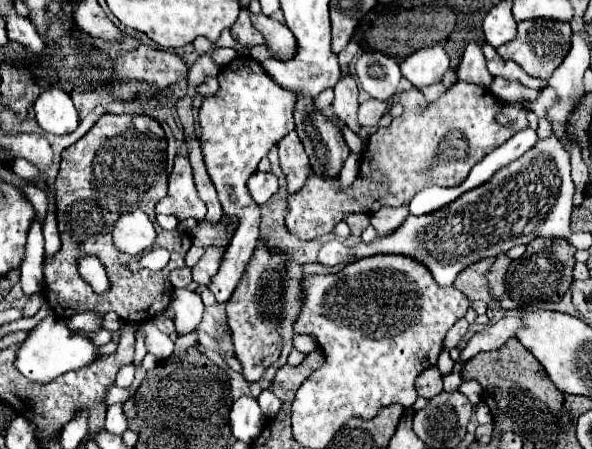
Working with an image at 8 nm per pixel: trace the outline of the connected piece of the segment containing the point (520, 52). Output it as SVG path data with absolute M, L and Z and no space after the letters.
M530 20L530 22L520 22L518 24L518 34L512 42L504 44L498 48L498 54L504 60L514 60L520 64L530 76L534 78L550 78L552 72L562 64L566 52L570 50L570 24L558 24L550 20Z

